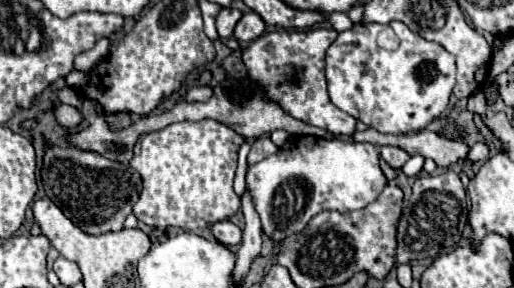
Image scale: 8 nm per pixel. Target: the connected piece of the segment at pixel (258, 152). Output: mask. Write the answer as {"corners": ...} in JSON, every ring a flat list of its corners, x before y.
{"corners":[[261,136,261,138,253,140,251,152,249,152,249,156,247,156,247,164,251,166,251,164,255,164,255,162,267,158,267,156,271,156,271,154,275,152,275,148,277,148,277,146,269,140,269,136]]}

